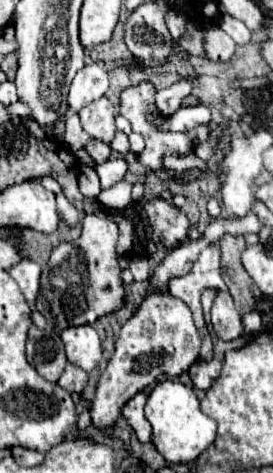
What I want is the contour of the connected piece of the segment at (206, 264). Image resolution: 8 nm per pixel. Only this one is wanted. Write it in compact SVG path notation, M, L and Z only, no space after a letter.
M210 244L208 248L204 248L198 260L194 262L192 270L186 276L172 278L168 284L170 294L184 300L194 314L194 324L202 336L200 360L212 360L212 340L206 330L202 306L200 306L200 294L206 288L218 288L218 290L226 288L222 274L218 274L218 244Z

